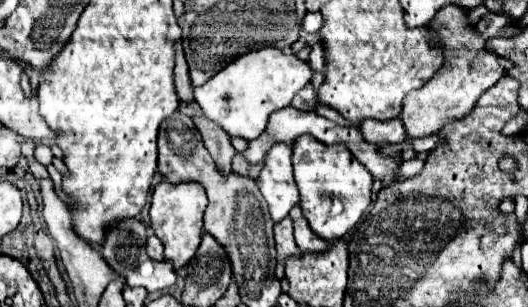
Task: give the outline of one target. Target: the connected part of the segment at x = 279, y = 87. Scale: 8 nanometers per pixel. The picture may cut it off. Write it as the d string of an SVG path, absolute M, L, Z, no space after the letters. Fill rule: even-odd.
M266 46L232 60L206 84L194 88L194 98L200 104L204 116L220 124L230 136L254 140L264 132L268 116L280 108L286 108L292 102L294 94L302 90L310 82L310 78L310 66L298 60L290 50Z

